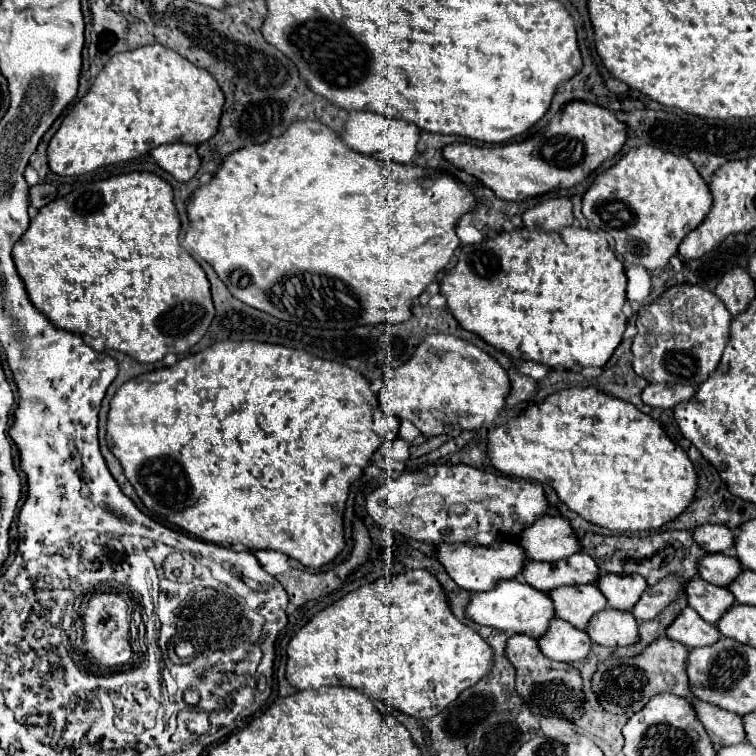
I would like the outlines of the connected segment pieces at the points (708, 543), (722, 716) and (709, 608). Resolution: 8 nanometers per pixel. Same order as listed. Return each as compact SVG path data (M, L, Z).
M703 524L701 528L691 530L691 536L705 552L729 552L733 546L733 534L729 528L715 524Z
M693 698L691 704L699 716L699 722L707 728L707 734L711 736L711 742L715 748L725 746L725 744L745 742L745 730L743 730L741 716L727 712L719 706L707 704L703 700L697 700L697 698Z
M693 578L687 582L685 598L687 606L697 610L697 614L711 624L715 624L731 604L735 604L733 594L727 588L713 586L701 578Z

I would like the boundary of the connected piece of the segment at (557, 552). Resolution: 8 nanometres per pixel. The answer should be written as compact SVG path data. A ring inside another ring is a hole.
M539 516L531 528L523 530L517 542L529 560L555 562L581 552L579 540L569 522L561 516Z

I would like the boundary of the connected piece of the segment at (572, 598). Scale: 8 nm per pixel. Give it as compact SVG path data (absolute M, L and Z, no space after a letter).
M579 584L575 588L553 588L549 592L555 618L561 618L575 628L583 630L589 624L589 618L607 606L607 600L595 584Z

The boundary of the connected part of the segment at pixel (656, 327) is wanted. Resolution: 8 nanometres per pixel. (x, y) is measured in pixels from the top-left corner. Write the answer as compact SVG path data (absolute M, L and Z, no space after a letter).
M693 284L671 286L651 304L639 308L631 366L647 382L697 386L715 372L727 346L729 324L731 314L713 292Z

